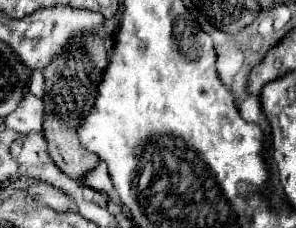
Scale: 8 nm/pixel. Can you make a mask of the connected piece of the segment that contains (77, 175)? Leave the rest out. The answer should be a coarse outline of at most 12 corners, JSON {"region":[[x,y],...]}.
{"region":[[80,34],[44,70],[44,134],[54,164],[82,184],[100,162],[76,128],[108,66]]}

